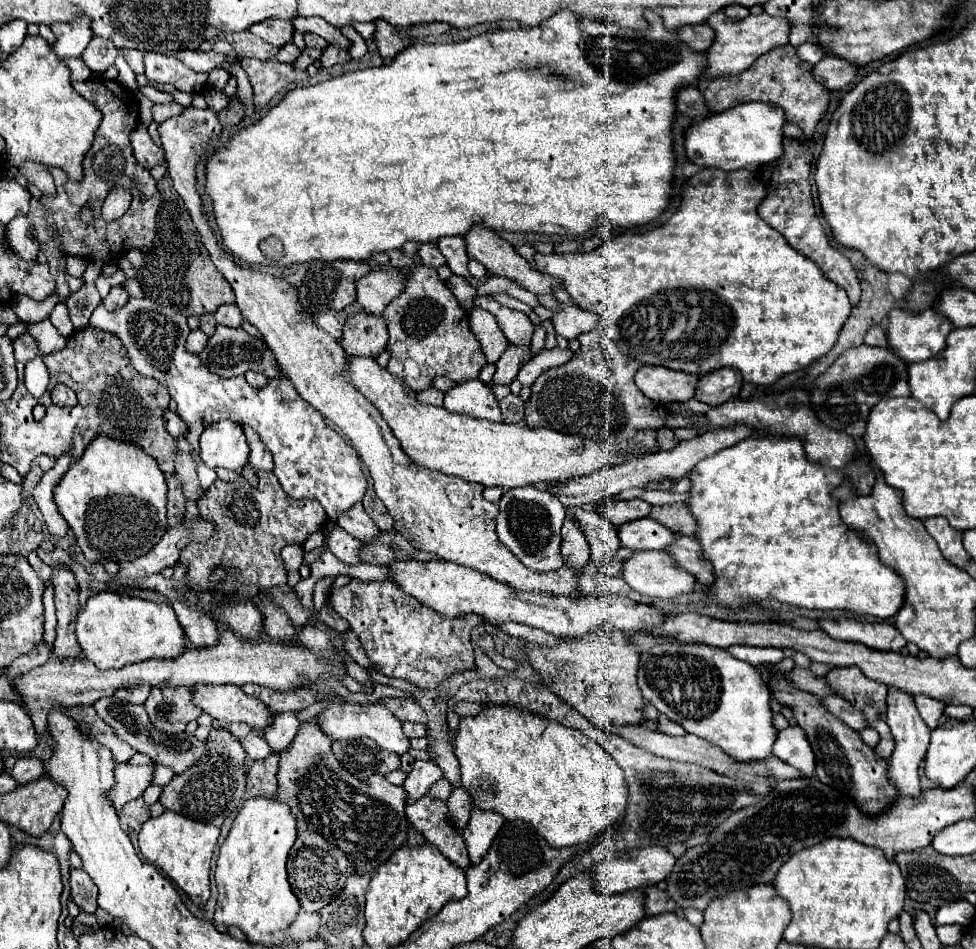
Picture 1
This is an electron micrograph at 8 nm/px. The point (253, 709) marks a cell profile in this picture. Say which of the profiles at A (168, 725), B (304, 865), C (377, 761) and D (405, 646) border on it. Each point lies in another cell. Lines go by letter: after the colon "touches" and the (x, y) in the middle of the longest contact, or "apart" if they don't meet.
A: touches (194, 702)
B: apart
C: apart
D: apart

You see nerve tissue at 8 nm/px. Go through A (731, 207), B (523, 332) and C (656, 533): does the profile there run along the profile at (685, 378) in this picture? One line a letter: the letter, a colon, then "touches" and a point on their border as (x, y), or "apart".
A: touches (672, 369)
B: apart
C: apart

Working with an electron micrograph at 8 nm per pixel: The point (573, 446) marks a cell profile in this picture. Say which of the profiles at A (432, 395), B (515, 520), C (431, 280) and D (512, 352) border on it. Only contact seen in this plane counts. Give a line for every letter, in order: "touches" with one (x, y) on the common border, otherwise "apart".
A: touches (426, 403)
B: touches (521, 486)
C: touches (401, 378)
D: apart

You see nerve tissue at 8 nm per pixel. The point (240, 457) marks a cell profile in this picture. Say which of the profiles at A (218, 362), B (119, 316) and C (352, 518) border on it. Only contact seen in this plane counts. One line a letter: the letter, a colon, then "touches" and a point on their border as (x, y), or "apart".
A: apart
B: touches (203, 431)
C: apart

